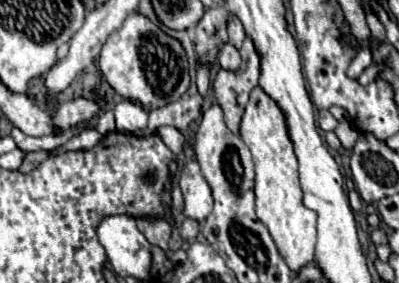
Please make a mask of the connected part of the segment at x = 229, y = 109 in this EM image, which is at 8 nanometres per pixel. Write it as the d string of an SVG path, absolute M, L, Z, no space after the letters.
M244 40L240 48L242 66L240 70L224 70L220 68L214 78L214 96L220 108L224 110L226 126L238 134L238 124L244 114L244 106L252 88L258 84L260 76L260 58L252 46L252 40Z

